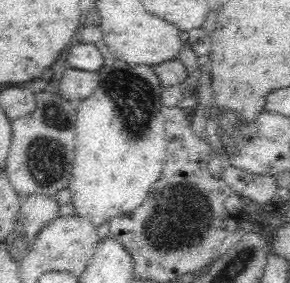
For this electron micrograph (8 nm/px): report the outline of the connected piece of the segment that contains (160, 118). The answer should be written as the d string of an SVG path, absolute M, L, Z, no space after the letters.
M116 59L106 63L97 72L98 85L92 95L81 101L77 110L76 159L69 181L74 213L82 219L89 218L98 228L114 217L130 215L144 199L155 181L160 179L167 160L166 120L161 112L161 95L164 85L150 65L132 65Z

